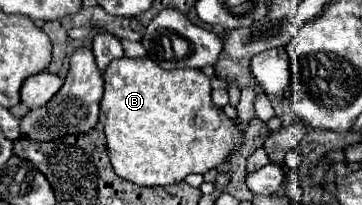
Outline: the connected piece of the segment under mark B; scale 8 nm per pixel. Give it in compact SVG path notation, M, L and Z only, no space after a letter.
M117 58L103 72L105 96L99 122L107 138L107 154L113 172L139 186L167 186L185 180L187 174L205 174L219 166L241 146L239 130L231 118L211 102L211 80L201 70L163 70L149 58Z

